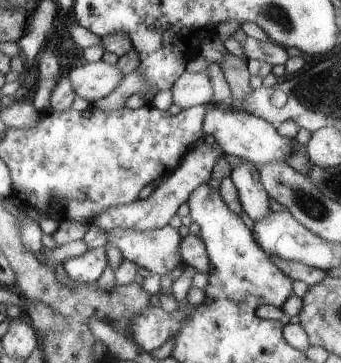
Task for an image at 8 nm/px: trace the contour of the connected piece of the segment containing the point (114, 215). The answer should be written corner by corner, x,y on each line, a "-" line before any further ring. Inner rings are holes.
204,142
195,146
194,152
189,152
182,158
181,166
174,172
173,175
167,177
163,184
159,184
154,192
147,198
147,200
135,200
135,203
123,204
115,206
115,208
107,208
102,215
93,219
93,225
98,226
106,233
115,230
115,228
132,229
135,231
155,230
155,228
162,228
170,224
170,220
177,214
179,207
186,204
191,192
206,184
212,179
211,174
217,160
224,156
220,151
219,144
215,142
213,146
209,146

